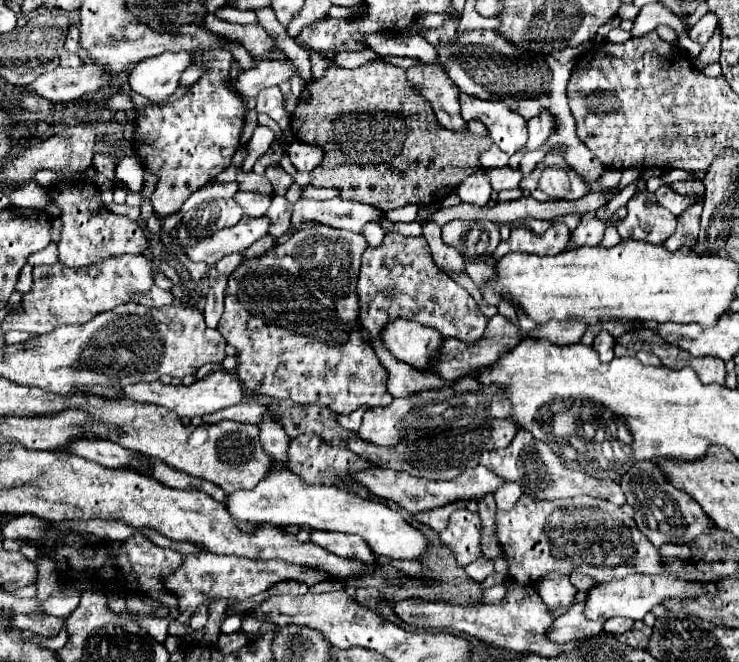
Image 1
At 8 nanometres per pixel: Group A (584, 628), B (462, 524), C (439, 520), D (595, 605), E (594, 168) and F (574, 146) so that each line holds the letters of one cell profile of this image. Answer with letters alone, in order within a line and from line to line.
A
B
C
D
E F

